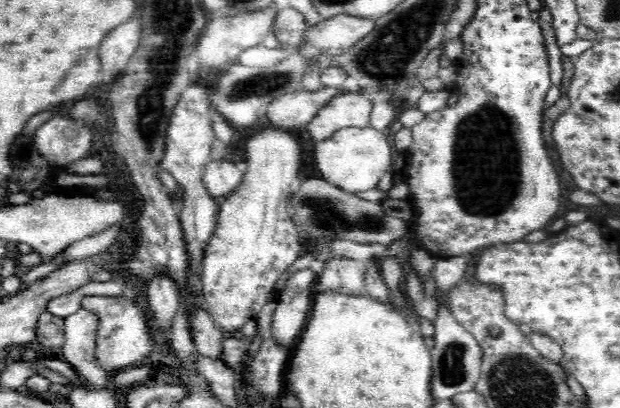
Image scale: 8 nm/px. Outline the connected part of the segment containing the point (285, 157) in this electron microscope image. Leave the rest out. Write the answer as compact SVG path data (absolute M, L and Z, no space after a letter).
M262 127L264 131L260 133L254 133L252 137L248 138L246 143L246 161L248 161L248 171L244 173L242 177L242 183L238 185L227 197L220 202L219 215L217 218L217 224L214 230L214 235L210 237L208 241L206 251L203 252L203 258L201 261L201 267L199 272L200 288L203 303L206 307L205 311L214 320L215 328L220 331L226 331L226 333L234 333L238 331L240 327L246 325L248 321L257 321L258 315L264 305L268 303L268 299L271 297L272 290L276 281L288 271L288 267L298 259L298 257L306 255L310 252L310 248L313 246L312 241L302 234L302 231L298 230L297 226L290 221L290 215L287 215L286 210L286 197L290 195L292 191L292 181L296 181L296 177L300 177L302 171L300 171L300 157L302 157L302 145L298 142L298 139L294 139L294 135L290 133L290 130L284 131L284 129L276 129L276 127Z

